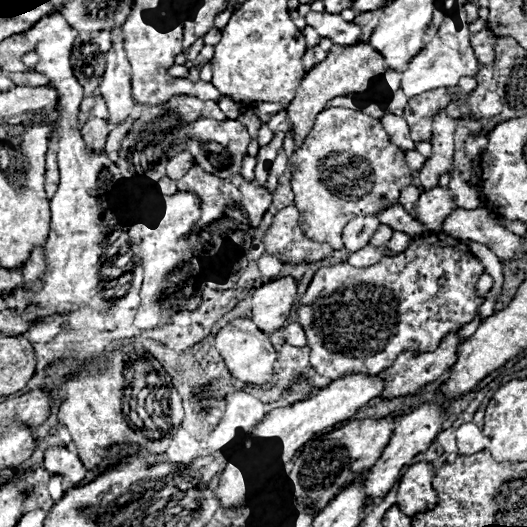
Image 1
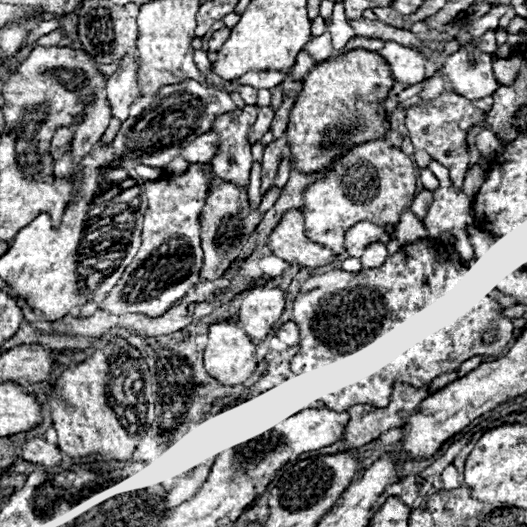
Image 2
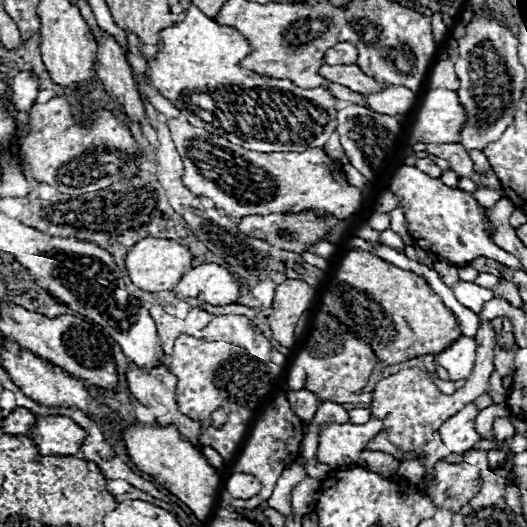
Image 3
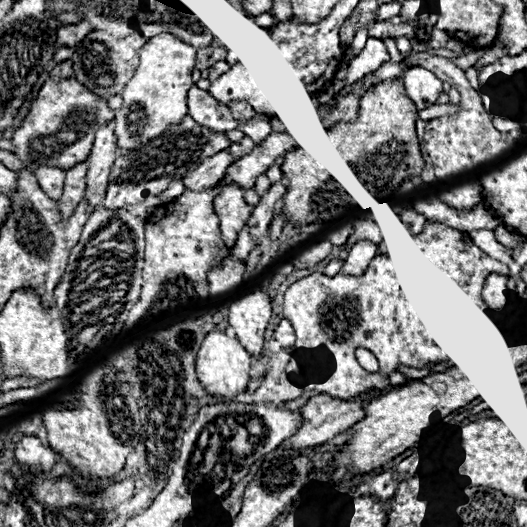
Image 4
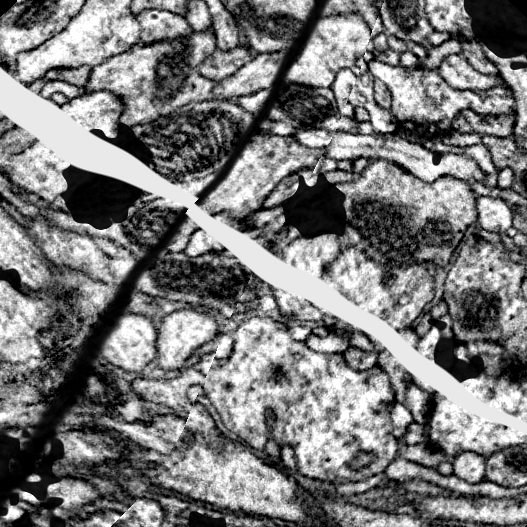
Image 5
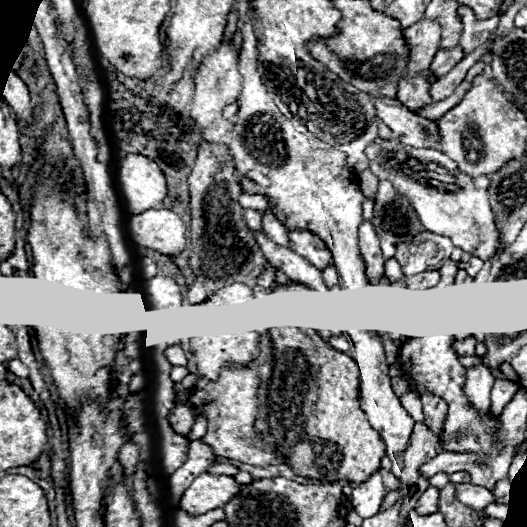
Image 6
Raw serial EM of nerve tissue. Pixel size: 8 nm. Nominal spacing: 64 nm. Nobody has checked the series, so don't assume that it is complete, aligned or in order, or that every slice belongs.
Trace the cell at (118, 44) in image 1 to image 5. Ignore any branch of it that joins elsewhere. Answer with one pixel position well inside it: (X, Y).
(263, 70)

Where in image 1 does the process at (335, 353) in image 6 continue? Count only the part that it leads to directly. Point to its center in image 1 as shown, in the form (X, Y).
(349, 70)

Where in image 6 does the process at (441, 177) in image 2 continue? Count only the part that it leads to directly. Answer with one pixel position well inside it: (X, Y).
(207, 492)

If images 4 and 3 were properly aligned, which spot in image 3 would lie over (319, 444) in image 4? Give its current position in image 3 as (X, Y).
(122, 381)

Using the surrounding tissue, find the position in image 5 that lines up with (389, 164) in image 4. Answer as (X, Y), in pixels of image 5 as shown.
(429, 234)

